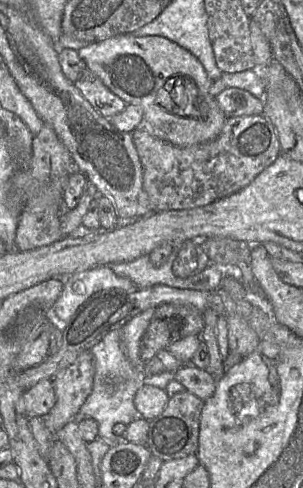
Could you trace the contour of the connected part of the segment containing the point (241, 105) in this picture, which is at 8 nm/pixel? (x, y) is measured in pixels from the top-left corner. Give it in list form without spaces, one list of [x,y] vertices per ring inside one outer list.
[[[236,87],[226,88],[215,99],[227,118],[260,115],[265,107],[263,99]]]

